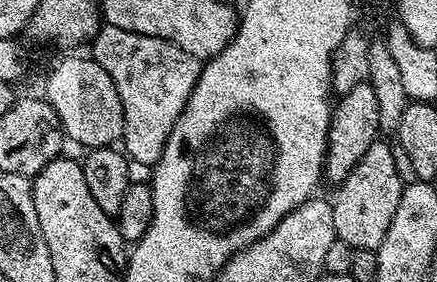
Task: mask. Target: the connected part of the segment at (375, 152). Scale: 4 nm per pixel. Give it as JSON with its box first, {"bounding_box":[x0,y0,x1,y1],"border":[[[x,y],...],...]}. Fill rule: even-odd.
{"bounding_box":[330,141,405,250],"border":[[[376,141],[365,149],[365,157],[353,165],[351,172],[338,184],[335,199],[330,200],[336,239],[357,250],[379,250],[381,241],[385,241],[385,233],[389,233],[393,213],[397,213],[397,201],[401,201],[405,186],[405,179],[399,176],[400,160],[393,147],[391,152],[390,145],[383,142]]]}

